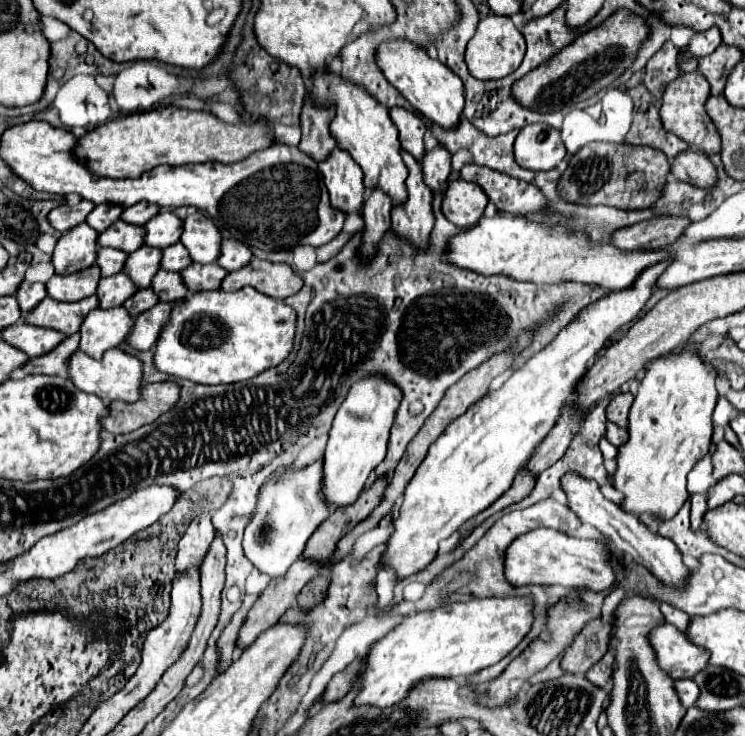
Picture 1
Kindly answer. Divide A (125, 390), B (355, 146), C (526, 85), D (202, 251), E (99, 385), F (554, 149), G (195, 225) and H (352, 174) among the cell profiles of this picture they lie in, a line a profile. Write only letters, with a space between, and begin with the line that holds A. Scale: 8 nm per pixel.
A E
B
C
D G
F
H

